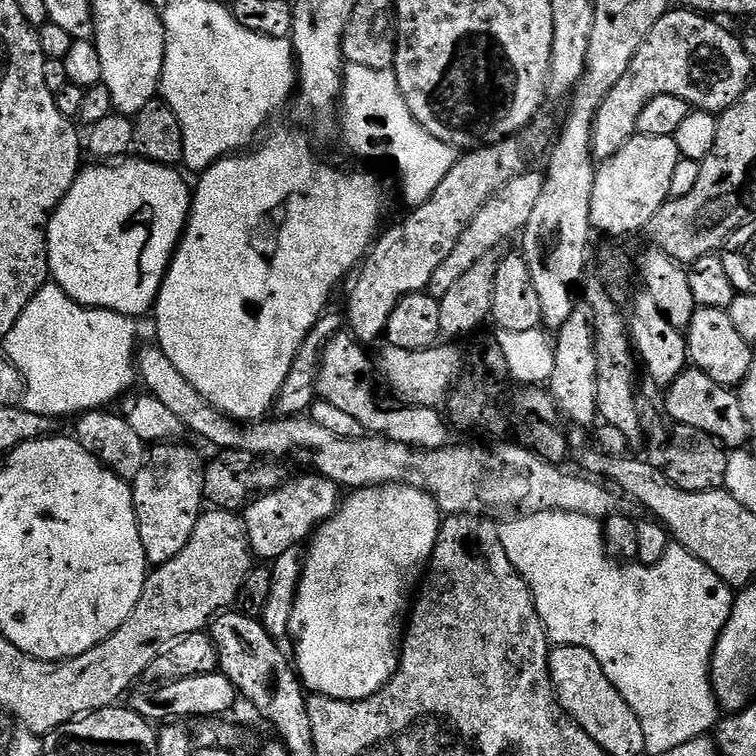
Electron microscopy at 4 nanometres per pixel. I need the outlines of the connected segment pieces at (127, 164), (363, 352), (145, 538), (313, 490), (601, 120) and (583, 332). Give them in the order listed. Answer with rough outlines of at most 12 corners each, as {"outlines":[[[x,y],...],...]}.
{"outlines":[[[143,158],[92,162],[48,223],[71,300],[144,318],[193,189]],[[341,330],[320,354],[316,394],[365,433],[417,450],[449,443],[436,408],[383,412],[374,360]],[[156,442],[131,481],[149,565],[182,554],[205,511],[205,461]],[[324,476],[293,479],[243,509],[253,557],[303,545],[342,503]],[[670,10],[602,102],[608,160],[655,96],[725,112],[750,87],[743,39]],[[587,311],[554,336],[555,411],[597,419],[596,333]]]}

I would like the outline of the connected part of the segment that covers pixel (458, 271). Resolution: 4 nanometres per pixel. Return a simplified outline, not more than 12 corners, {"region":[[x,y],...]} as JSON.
{"region":[[544,172],[510,178],[434,270],[428,295],[444,296],[488,252],[519,237]]}

